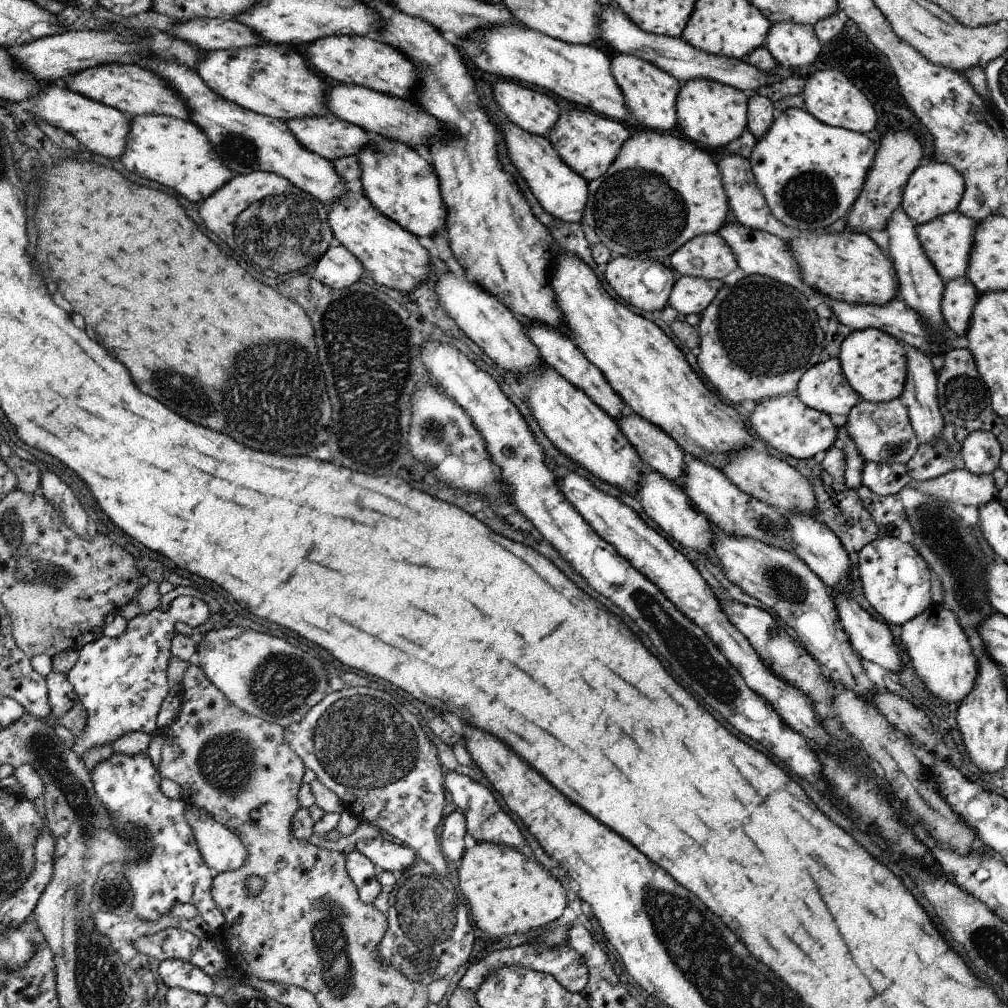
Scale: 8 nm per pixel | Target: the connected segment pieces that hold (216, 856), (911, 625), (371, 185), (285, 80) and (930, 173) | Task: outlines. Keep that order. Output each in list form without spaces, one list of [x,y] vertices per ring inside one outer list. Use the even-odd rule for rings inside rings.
[[[186,805],[185,819],[193,829],[204,862],[213,872],[236,870],[247,860],[246,847],[238,835],[222,826],[209,811],[194,805]]]
[[[932,602],[922,614],[901,627],[901,639],[910,656],[910,664],[926,688],[946,702],[960,702],[973,689],[979,664],[970,638],[954,613],[942,603]]]
[[[372,135],[369,144],[356,156],[361,162],[360,180],[364,187],[364,195],[383,215],[417,237],[432,238],[434,235],[445,232],[447,210],[441,195],[438,177],[435,175],[433,166],[422,156],[419,156],[413,148],[404,143],[387,139],[382,135]]]
[[[256,45],[225,51],[202,50],[197,73],[210,90],[255,113],[284,122],[327,115],[326,84],[310,70],[298,52],[280,54],[276,45]]]
[[[933,159],[928,164],[922,164],[916,168],[910,175],[900,206],[908,218],[919,225],[936,218],[938,215],[956,211],[959,202],[963,200],[964,191],[965,180],[960,172],[948,163],[941,163]]]

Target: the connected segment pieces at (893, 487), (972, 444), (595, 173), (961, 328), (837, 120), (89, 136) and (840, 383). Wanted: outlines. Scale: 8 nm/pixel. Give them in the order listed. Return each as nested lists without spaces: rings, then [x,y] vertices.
[[[865,461],[861,474],[861,484],[877,495],[895,495],[910,482],[907,465],[902,463],[878,464]]]
[[[977,430],[962,441],[960,450],[962,467],[977,475],[992,474],[999,466],[1004,445],[999,435]]]
[[[572,109],[562,113],[547,134],[559,157],[584,180],[602,176],[618,156],[620,147],[631,134],[620,120],[603,117],[588,110]]]
[[[966,276],[949,280],[944,284],[941,311],[945,324],[957,337],[965,336],[980,293]]]
[[[814,68],[805,74],[804,104],[806,110],[820,122],[866,134],[876,126],[876,112],[868,98],[842,71]]]
[[[56,82],[46,86],[40,95],[29,99],[24,104],[34,118],[44,119],[56,128],[64,128],[65,131],[80,140],[82,148],[86,146],[90,152],[96,152],[96,154],[102,154],[108,158],[118,158],[127,149],[132,117],[124,114],[116,107],[75,93],[68,89],[64,83]]]
[[[837,357],[809,368],[795,392],[806,406],[830,416],[846,416],[862,400],[846,380]]]

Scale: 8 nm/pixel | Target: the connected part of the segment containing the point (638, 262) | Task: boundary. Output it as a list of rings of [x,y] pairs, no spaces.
[[[624,255],[616,259],[610,259],[607,262],[606,270],[604,270],[606,282],[616,292],[620,300],[624,300],[626,304],[630,304],[634,308],[640,308],[644,312],[656,313],[660,313],[663,308],[669,306],[669,298],[676,275],[673,269],[668,269],[659,261],[635,259]]]

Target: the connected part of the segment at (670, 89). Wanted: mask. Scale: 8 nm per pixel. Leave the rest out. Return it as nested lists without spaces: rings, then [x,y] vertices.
[[[624,53],[611,56],[611,71],[624,95],[626,106],[631,112],[630,116],[645,128],[662,133],[667,133],[677,124],[676,103],[682,85],[677,78],[651,62]]]

